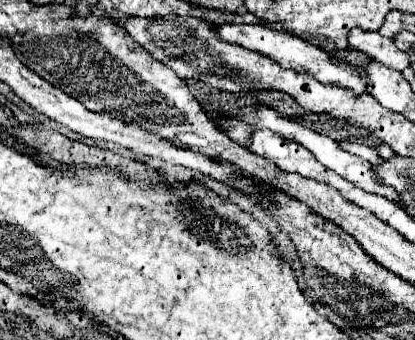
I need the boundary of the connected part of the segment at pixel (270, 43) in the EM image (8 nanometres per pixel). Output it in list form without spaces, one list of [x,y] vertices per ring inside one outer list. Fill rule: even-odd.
[[[223,22],[223,24],[211,24],[213,30],[219,34],[221,40],[225,42],[231,42],[231,44],[239,44],[247,50],[253,50],[253,52],[259,52],[271,60],[275,60],[277,64],[281,64],[283,68],[293,68],[297,72],[307,72],[311,74],[313,78],[317,78],[319,82],[331,82],[331,84],[337,84],[337,86],[343,86],[343,88],[349,88],[353,90],[355,94],[363,94],[365,92],[365,78],[353,70],[353,68],[339,68],[335,66],[327,52],[307,40],[301,40],[299,36],[293,36],[289,32],[277,32],[273,28],[269,28],[267,24],[237,24],[237,22]]]

